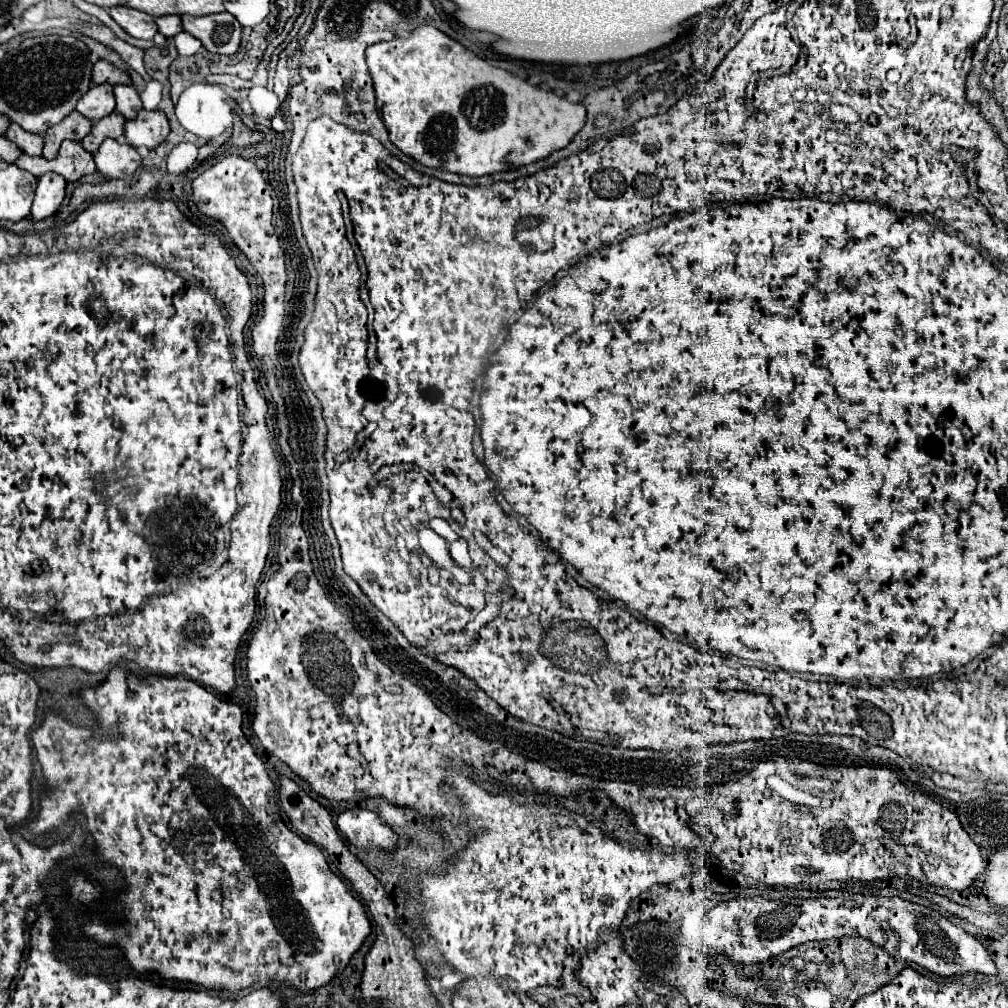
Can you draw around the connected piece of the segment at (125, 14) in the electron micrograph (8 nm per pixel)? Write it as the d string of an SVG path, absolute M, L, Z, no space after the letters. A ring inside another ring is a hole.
M114 6L114 8L108 10L108 14L116 20L118 26L122 26L134 38L152 40L154 34L158 32L154 18L150 14L140 12L140 10L134 10L134 8L128 8L128 6Z

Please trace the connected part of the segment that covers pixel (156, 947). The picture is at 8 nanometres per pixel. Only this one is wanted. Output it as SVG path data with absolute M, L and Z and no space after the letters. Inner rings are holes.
M114 668L106 682L98 688L82 690L84 704L100 718L100 728L90 730L80 724L72 724L56 714L46 712L46 720L32 734L36 758L42 766L44 778L50 786L50 792L40 802L40 814L30 824L36 834L44 834L52 828L62 826L72 810L82 810L88 820L88 830L98 846L98 852L104 860L112 862L124 872L124 906L126 906L126 926L106 926L100 916L84 922L82 928L88 938L100 944L120 944L124 948L126 962L136 972L156 972L162 978L172 978L180 982L202 984L206 988L244 988L244 984L268 984L276 980L276 986L294 986L302 990L312 990L328 984L338 970L342 970L352 954L362 946L364 938L370 934L370 922L366 918L362 902L352 894L348 884L330 870L322 850L312 842L306 842L302 836L292 832L274 802L272 780L266 774L264 761L256 754L252 744L242 732L242 710L238 704L224 702L214 696L210 690L186 678L164 678L164 676L144 676L142 672L128 672L126 668Z

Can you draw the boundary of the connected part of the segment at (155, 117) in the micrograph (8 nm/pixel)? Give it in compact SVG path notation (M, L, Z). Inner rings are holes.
M140 110L134 120L128 120L124 124L124 138L134 148L146 146L148 150L152 150L164 142L168 132L168 120L160 110Z

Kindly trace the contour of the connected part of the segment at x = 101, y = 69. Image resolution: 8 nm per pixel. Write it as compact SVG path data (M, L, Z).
M98 60L92 68L92 80L124 80L124 82L108 82L108 84L130 84L130 76L124 70L114 68L110 62Z

